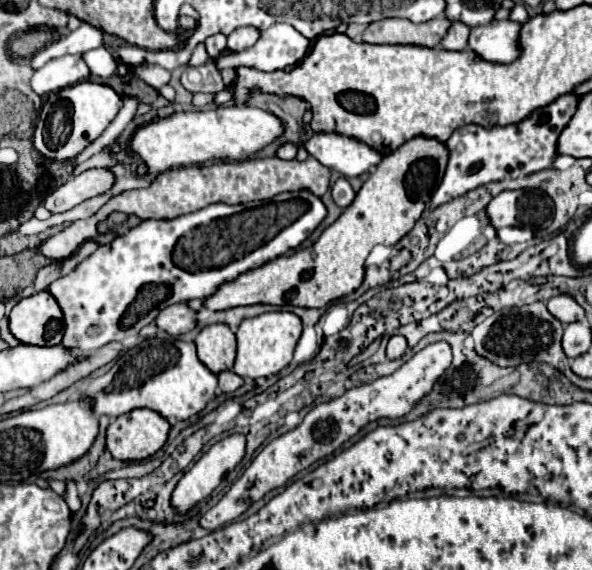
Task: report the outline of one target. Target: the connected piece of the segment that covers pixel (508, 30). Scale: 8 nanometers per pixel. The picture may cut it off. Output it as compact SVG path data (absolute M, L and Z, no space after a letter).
M493 20L485 26L471 28L469 48L481 56L485 62L511 64L521 56L519 32L521 22L513 20Z

